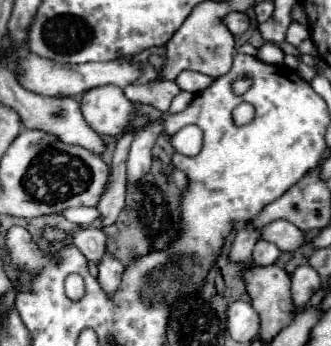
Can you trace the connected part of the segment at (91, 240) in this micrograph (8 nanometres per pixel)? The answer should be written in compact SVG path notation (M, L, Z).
M98 227L80 229L72 235L72 243L82 251L86 261L100 265L104 255L108 253L108 235Z

